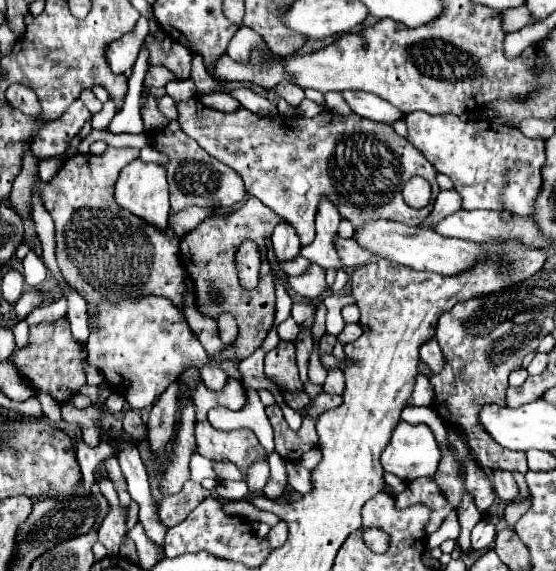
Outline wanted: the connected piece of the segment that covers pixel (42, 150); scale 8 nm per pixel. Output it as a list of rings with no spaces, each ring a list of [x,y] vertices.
[[[76,99],[76,103],[72,103],[62,117],[52,119],[52,123],[48,121],[40,127],[40,131],[30,141],[32,153],[36,157],[52,157],[64,153],[84,121],[90,117],[92,113],[84,107],[84,103],[80,103],[80,99]]]

